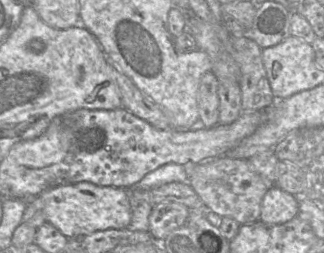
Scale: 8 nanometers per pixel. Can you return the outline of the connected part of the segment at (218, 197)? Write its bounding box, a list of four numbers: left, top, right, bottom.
[188,156,271,224]

